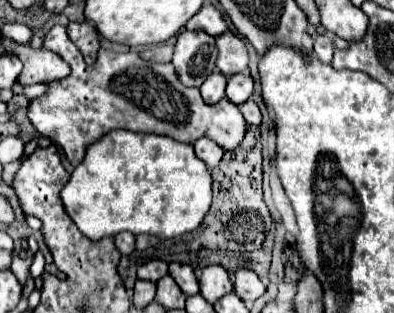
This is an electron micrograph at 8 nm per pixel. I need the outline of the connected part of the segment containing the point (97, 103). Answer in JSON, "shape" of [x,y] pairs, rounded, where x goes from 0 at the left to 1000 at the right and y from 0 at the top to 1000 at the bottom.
{"shape":[[[137,80],[112,118],[112,157],[137,163],[178,208],[178,240],[117,265],[117,297],[71,335],[71,380],[91,419],[152,470],[178,514],[198,527],[228,457],[289,412],[365,419],[437,438],[462,457],[497,457],[513,438],[548,450],[563,476],[609,463],[624,425],[624,387],[604,335],[574,310],[548,335],[513,323],[508,291],[467,278],[437,201],[391,201],[360,188],[350,169],[249,163],[239,208],[218,208],[208,169],[173,125],[162,80]]]}

